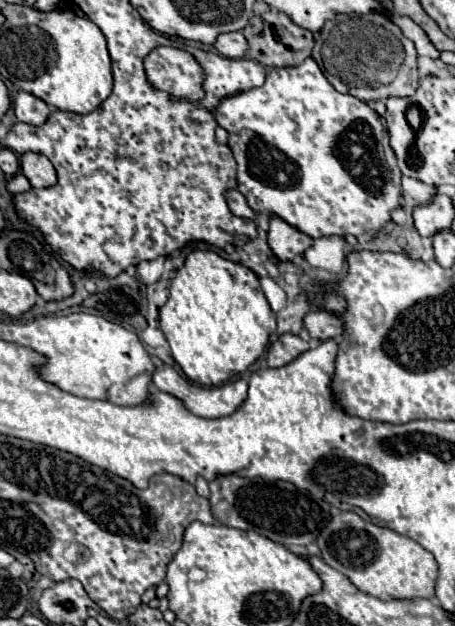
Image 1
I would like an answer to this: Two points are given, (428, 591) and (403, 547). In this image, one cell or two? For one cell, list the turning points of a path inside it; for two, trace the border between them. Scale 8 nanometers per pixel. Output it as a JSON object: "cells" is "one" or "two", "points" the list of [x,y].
{"cells":"one","points":[[410,578]]}

